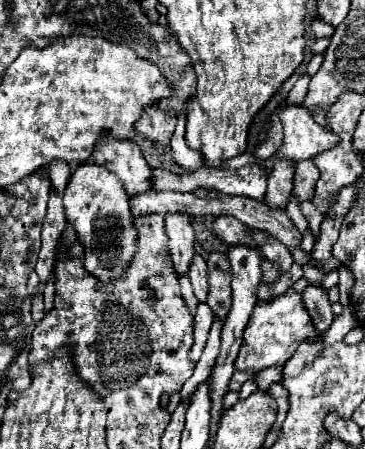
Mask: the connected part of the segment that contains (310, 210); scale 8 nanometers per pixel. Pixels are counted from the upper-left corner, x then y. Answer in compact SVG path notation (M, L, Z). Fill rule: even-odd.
M305 201L305 203L301 203L301 211L303 211L303 215L305 215L305 219L307 219L307 223L309 223L309 229L311 229L311 233L313 233L313 237L317 239L317 233L321 231L321 221L323 221L323 213L311 203L311 201Z

